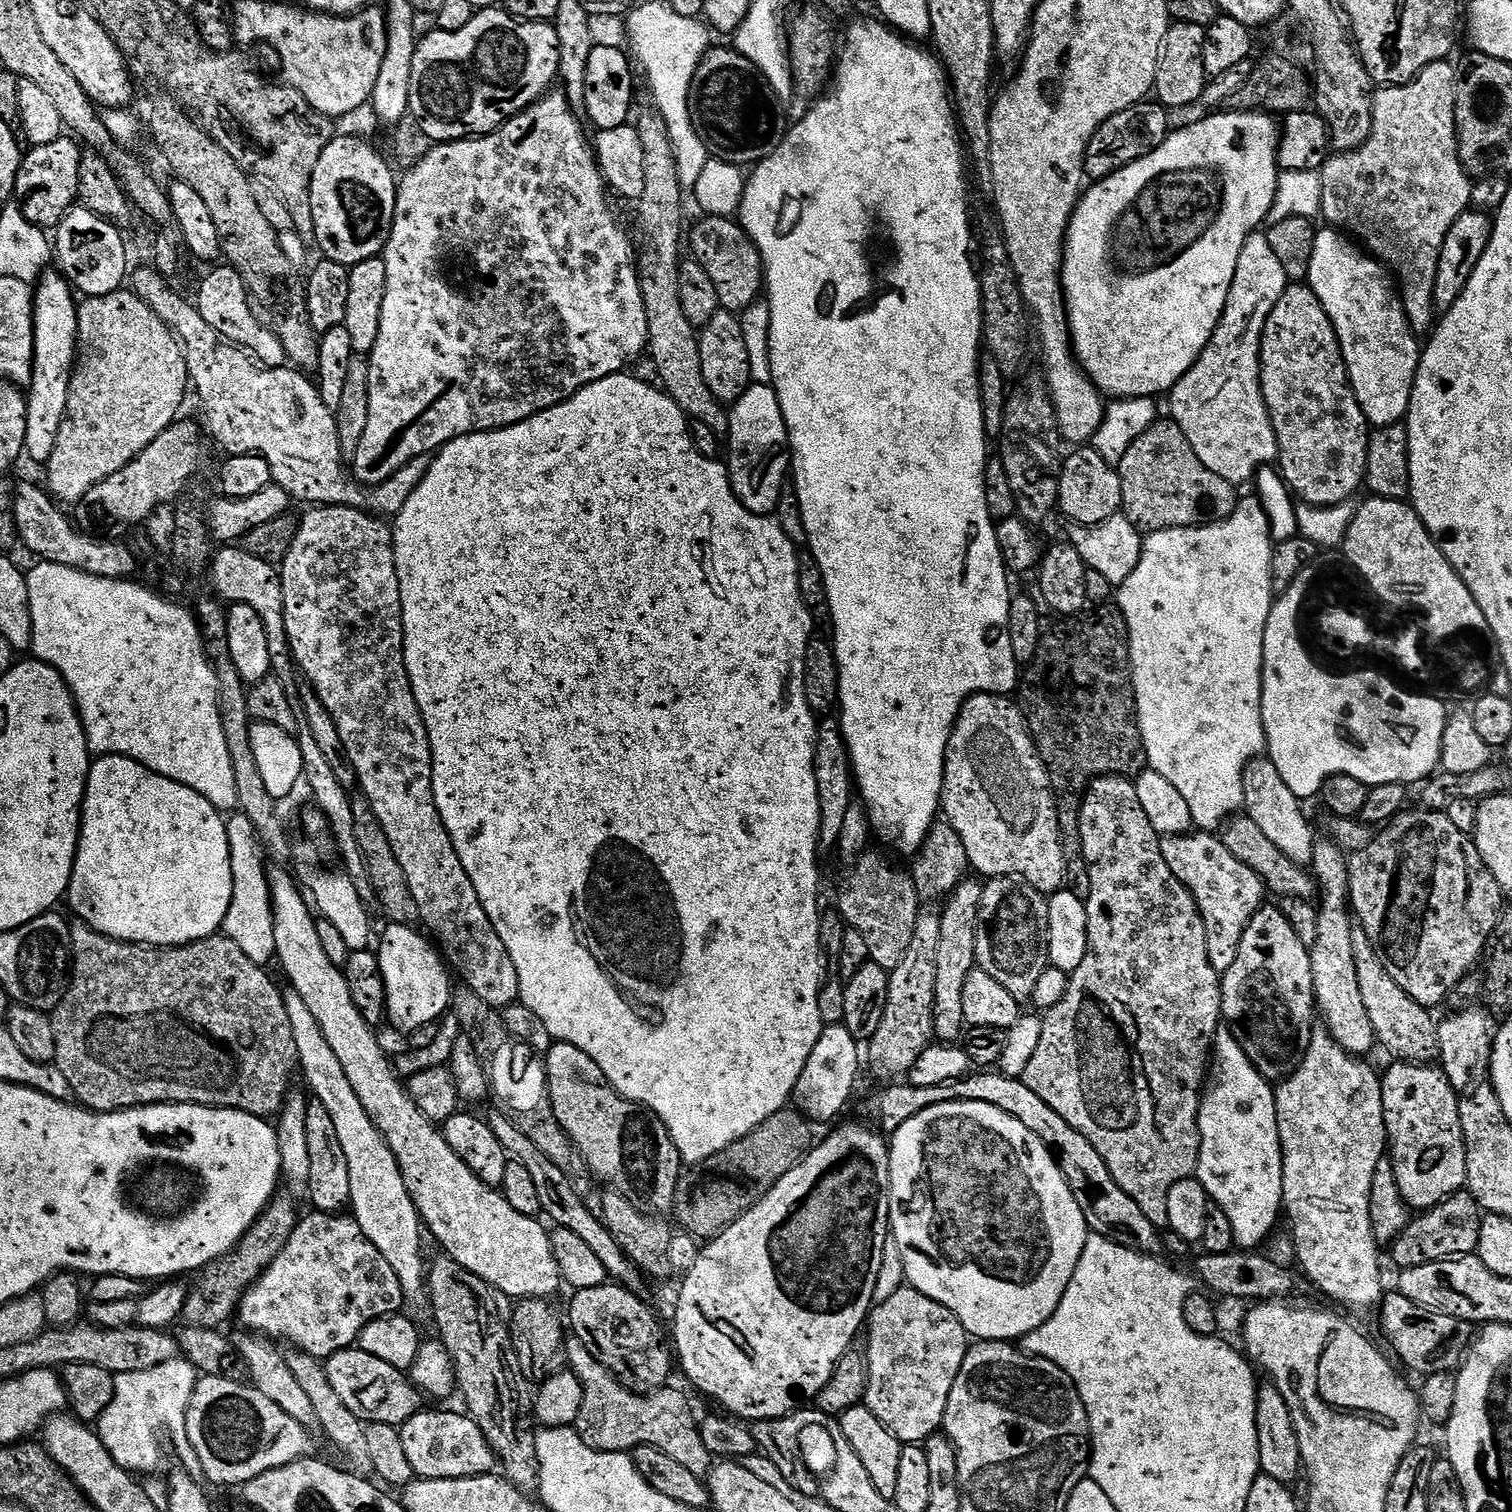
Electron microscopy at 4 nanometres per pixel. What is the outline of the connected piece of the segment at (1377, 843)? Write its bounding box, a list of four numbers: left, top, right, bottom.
[1348,810,1506,1010]

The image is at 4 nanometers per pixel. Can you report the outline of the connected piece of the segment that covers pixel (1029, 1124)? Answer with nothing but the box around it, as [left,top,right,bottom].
[864,1070,1163,1255]

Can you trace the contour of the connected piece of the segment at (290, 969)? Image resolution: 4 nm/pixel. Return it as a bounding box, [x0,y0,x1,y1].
[270,866,562,1298]

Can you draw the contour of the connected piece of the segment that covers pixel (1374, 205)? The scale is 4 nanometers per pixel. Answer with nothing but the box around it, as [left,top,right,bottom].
[1319,60,1474,334]

